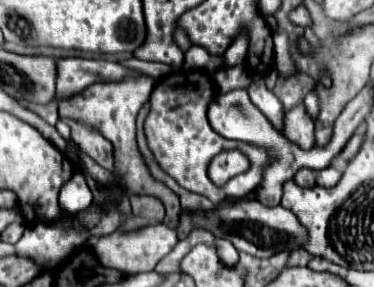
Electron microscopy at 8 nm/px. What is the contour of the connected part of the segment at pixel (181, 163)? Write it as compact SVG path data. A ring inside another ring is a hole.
M205 71L161 77L157 81L155 89L151 91L151 99L149 99L151 111L145 119L145 137L147 137L147 145L149 145L155 161L169 177L173 177L183 189L205 195L207 199L211 199L217 205L217 203L221 203L221 199L225 199L225 195L243 197L249 191L257 189L257 183L261 183L261 167L265 167L265 151L261 151L261 147L253 147L245 141L225 139L211 129L211 125L207 121L207 107L209 107L209 99L213 99L215 93L217 93L215 83L211 81L211 75L207 75ZM235 147L251 159L249 175L247 173L237 175L229 183L225 183L223 187L217 189L211 183L211 179L207 177L209 161L217 153L221 153L225 149L235 149Z

